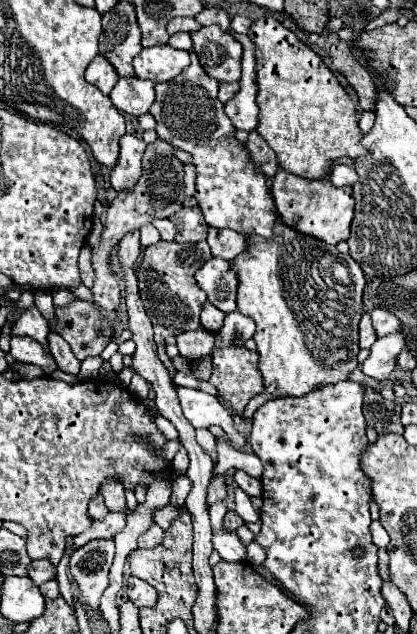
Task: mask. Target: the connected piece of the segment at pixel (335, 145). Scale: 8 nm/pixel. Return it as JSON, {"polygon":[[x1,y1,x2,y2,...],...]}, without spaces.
{"polygon":[[257,19,249,37,257,45,257,131,277,153,279,167,297,177,323,179,339,157,365,155,355,105,321,57,275,19]]}

